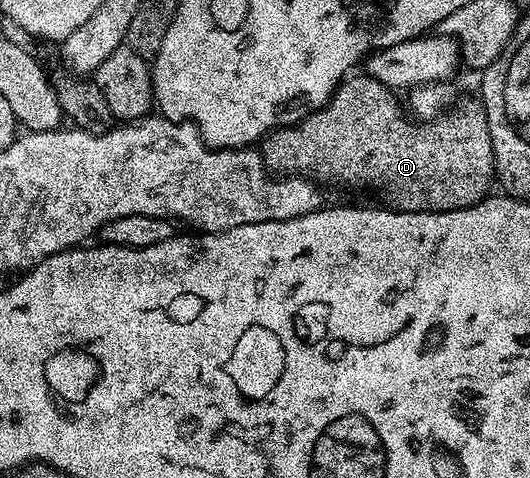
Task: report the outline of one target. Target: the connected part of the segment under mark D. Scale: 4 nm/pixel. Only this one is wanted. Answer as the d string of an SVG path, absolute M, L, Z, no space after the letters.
M369 76L354 77L347 77L334 91L333 98L304 120L292 126L279 126L261 139L262 162L271 174L309 178L315 184L327 182L330 186L347 186L350 190L375 190L399 212L422 210L426 214L439 214L459 210L474 206L491 193L490 181L493 183L496 178L494 149L481 101L459 101L449 112L419 124L407 117L404 110L402 115L391 87Z

